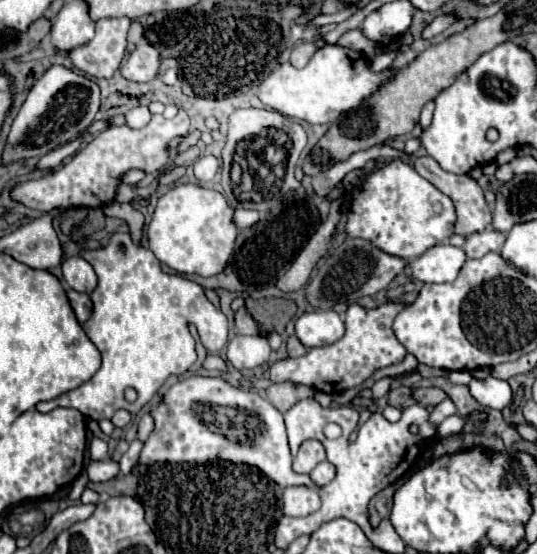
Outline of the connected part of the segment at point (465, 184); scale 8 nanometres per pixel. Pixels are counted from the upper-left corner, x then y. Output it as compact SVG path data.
M425 155L425 157L415 157L413 159L413 167L415 171L425 177L427 181L431 181L437 189L441 189L445 195L451 197L451 201L455 203L455 209L457 209L457 223L455 223L455 233L459 235L471 235L471 233L477 233L477 231L483 231L491 225L491 209L487 207L485 203L485 197L483 197L483 189L479 187L479 183L469 177L467 173L465 175L455 175L455 173L449 173L449 171L443 171L439 167L439 163Z

